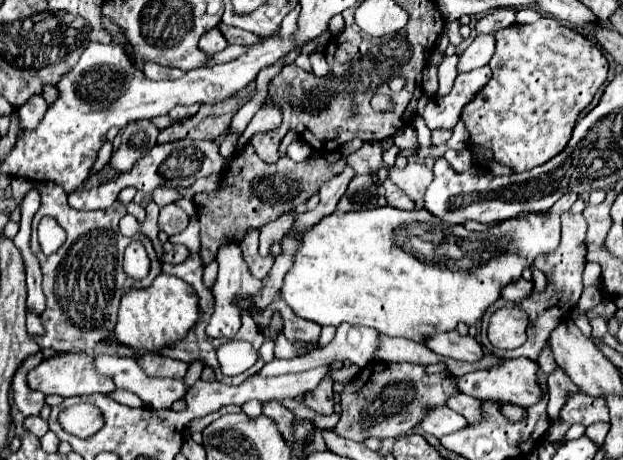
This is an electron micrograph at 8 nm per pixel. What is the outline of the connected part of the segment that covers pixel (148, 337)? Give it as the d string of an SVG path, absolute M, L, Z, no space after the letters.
M157 275L147 289L131 289L123 295L119 305L119 319L115 325L115 339L135 351L159 353L165 345L177 343L199 321L199 297L189 283L179 277Z

